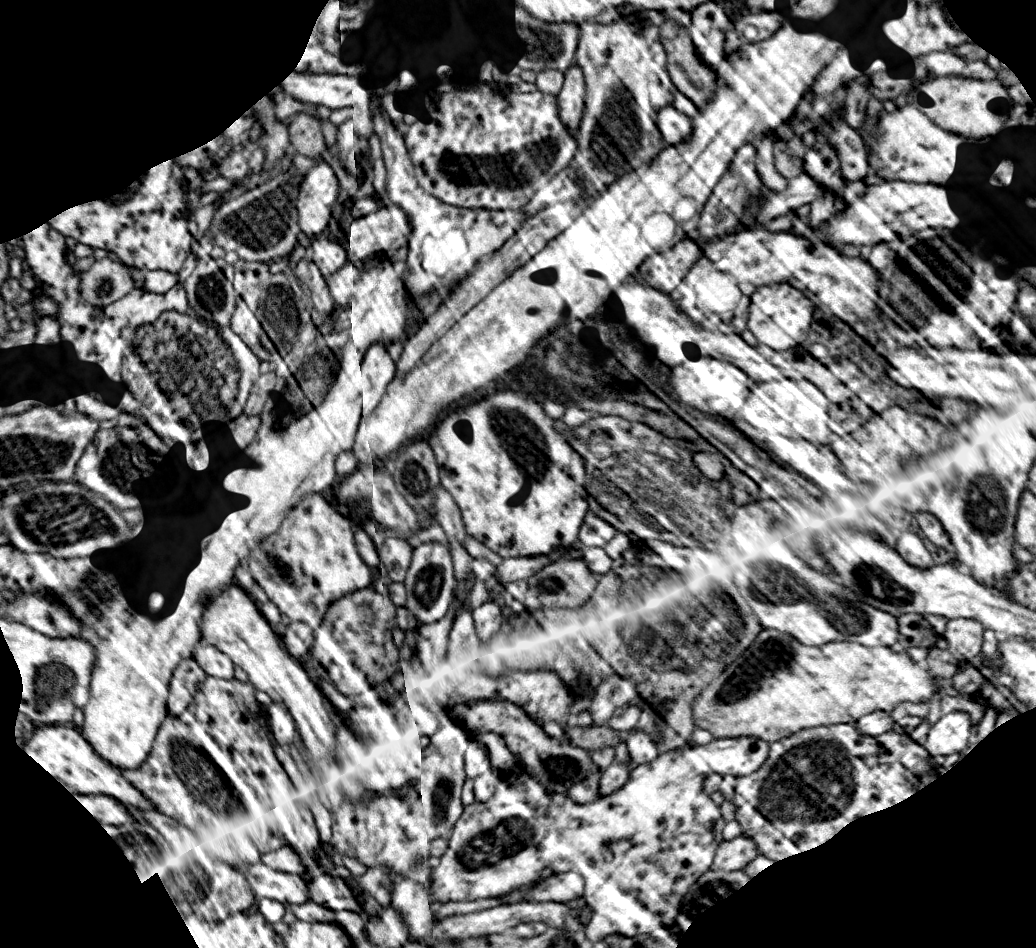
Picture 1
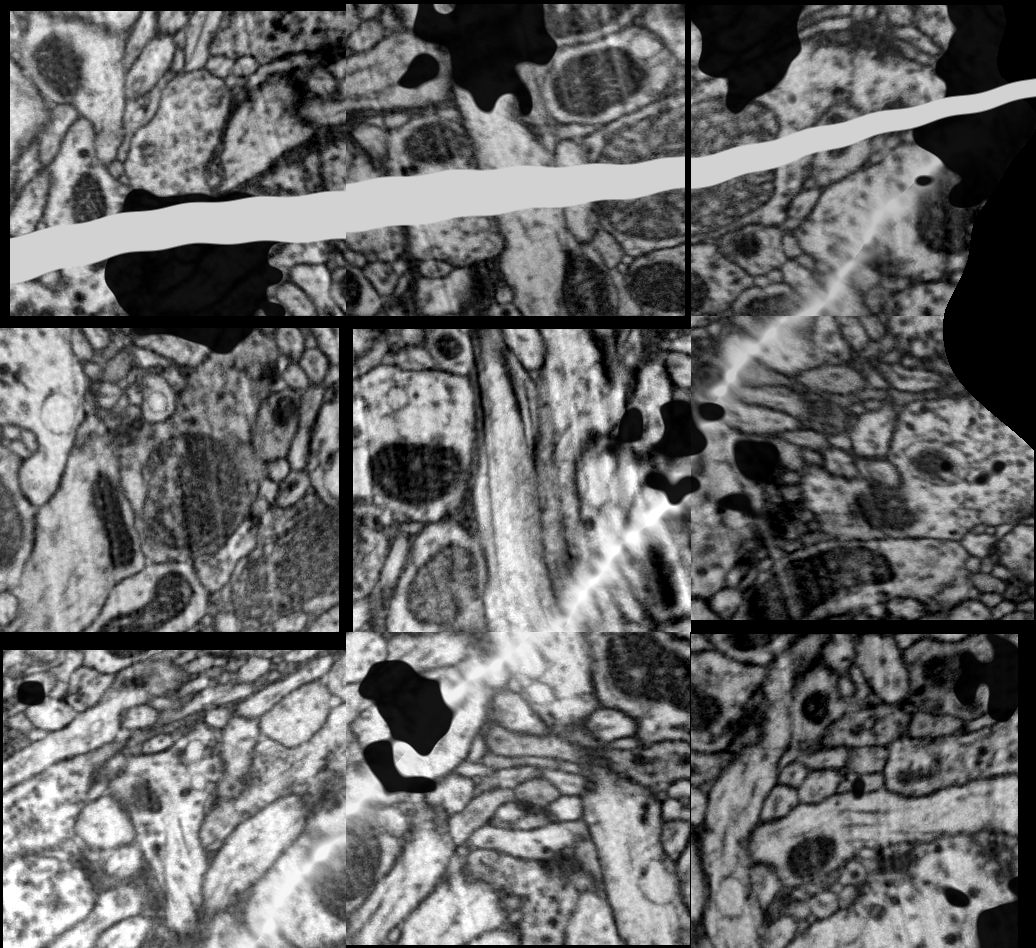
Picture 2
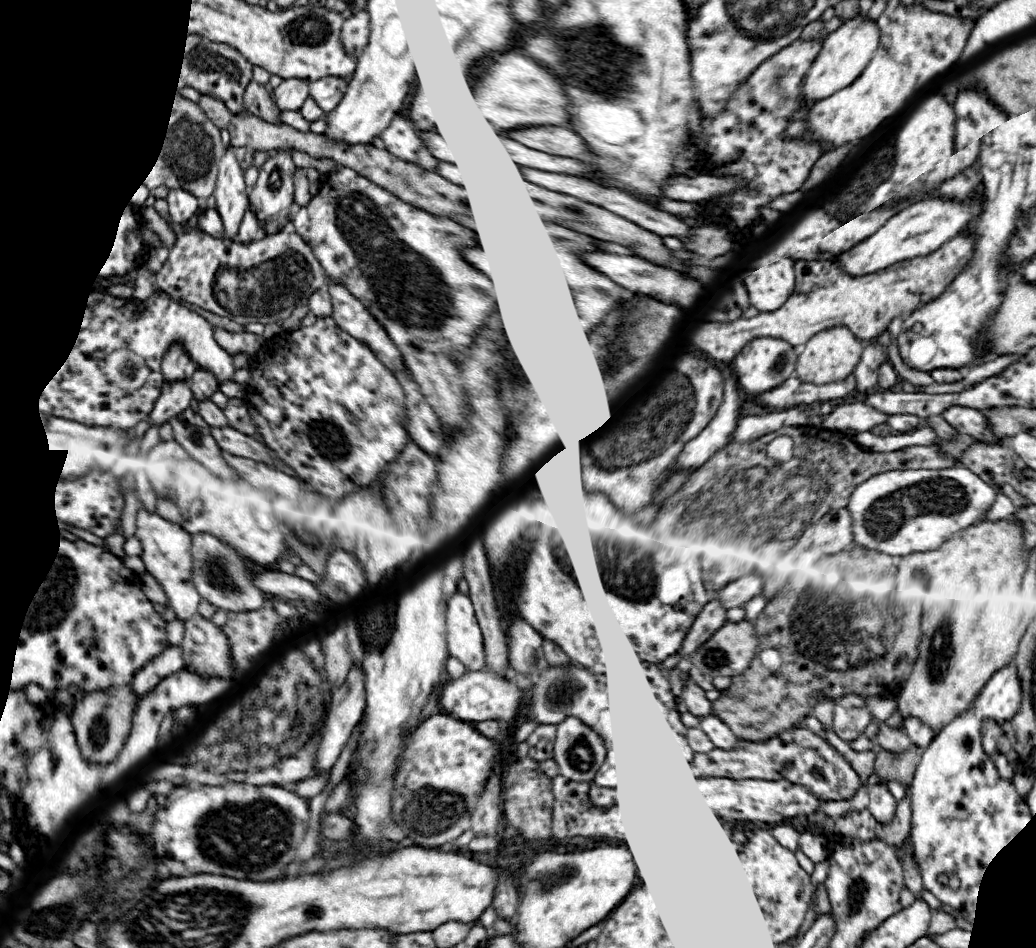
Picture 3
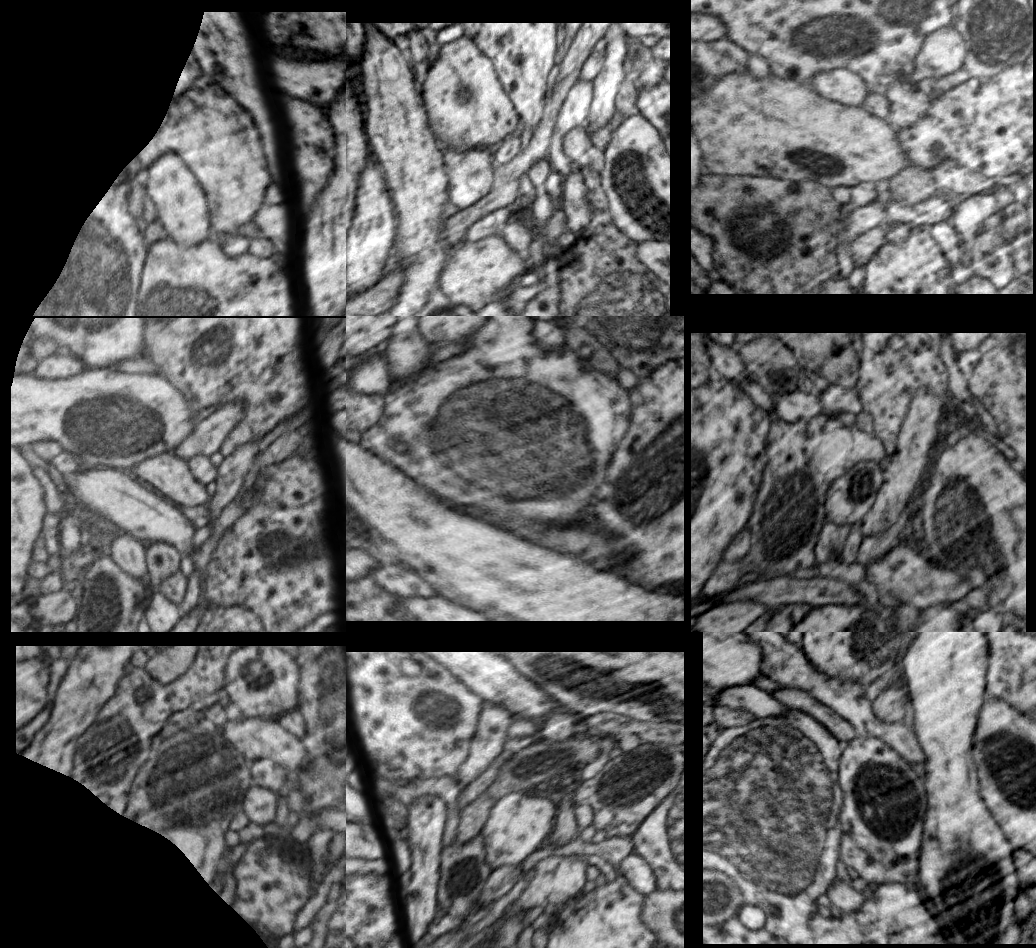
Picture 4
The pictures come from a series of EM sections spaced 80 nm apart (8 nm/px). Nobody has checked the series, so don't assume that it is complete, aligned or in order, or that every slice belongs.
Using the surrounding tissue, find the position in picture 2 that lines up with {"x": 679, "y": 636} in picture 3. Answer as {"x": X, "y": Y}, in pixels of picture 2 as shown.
{"x": 322, "y": 426}

